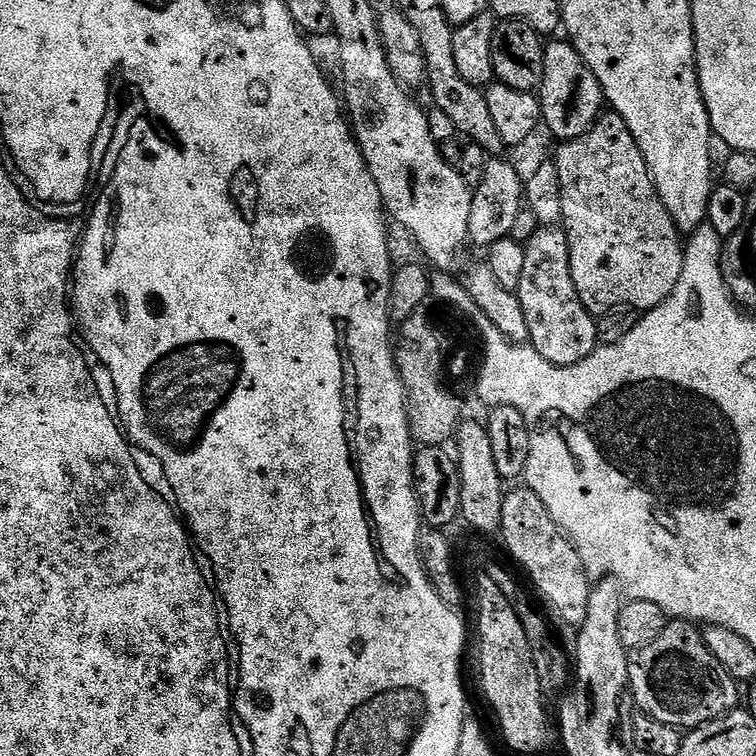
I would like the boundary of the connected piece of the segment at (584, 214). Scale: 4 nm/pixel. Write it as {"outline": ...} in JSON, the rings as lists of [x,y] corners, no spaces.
{"outline":[[[608,110],[596,121],[595,126],[586,134],[582,134],[576,140],[565,140],[559,145],[554,156],[554,163],[558,170],[558,181],[561,182],[561,214],[563,216],[562,227],[568,236],[568,257],[570,258],[570,270],[574,278],[574,286],[578,290],[580,300],[585,308],[597,310],[628,310],[624,308],[637,308],[637,313],[649,312],[651,308],[658,307],[674,290],[678,278],[682,274],[682,262],[684,261],[684,245],[682,234],[676,229],[676,223],[672,220],[672,215],[666,210],[666,206],[660,200],[660,195],[656,193],[656,183],[652,180],[652,175],[648,172],[648,163],[644,161],[642,150],[638,142],[630,134],[626,122],[618,113]]]}

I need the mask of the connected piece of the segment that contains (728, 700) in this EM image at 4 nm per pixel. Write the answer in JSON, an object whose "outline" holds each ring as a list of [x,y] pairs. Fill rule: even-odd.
{"outline":[[[668,622],[656,641],[650,642],[644,648],[637,648],[628,657],[628,688],[630,696],[636,699],[636,704],[643,715],[660,723],[669,724],[679,730],[691,730],[700,725],[717,720],[733,707],[736,692],[732,688],[728,675],[720,669],[720,664],[706,650],[701,629],[692,622]]]}

